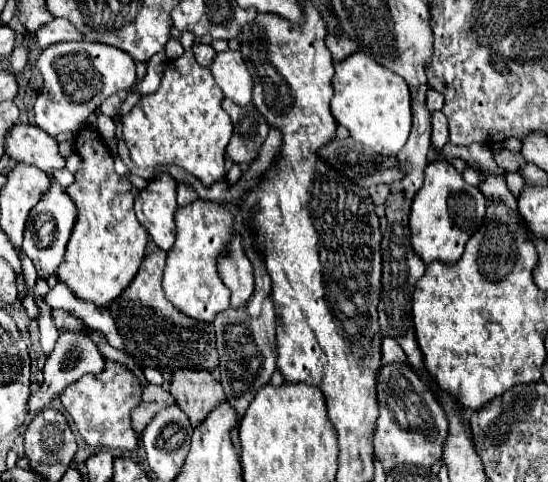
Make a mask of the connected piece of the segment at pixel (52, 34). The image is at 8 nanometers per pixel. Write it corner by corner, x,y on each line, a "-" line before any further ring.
54,19
52,23
44,25
42,29
36,31
36,41
38,45
44,49
52,43
60,43
60,41
84,41
84,33
76,31
76,27
72,27
72,23
68,23
68,19

